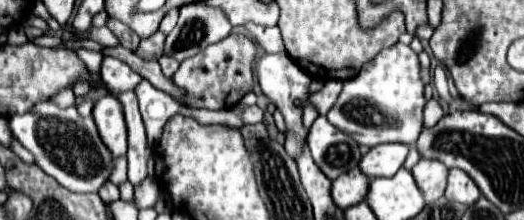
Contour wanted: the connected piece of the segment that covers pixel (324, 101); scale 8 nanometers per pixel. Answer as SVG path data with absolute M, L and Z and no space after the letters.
M329 80L329 82L323 86L323 90L315 92L313 96L309 96L307 104L311 104L321 116L327 114L329 108L331 108L331 104L337 100L337 96L339 96L339 92L341 92L341 86L343 86L343 84L341 84L339 80Z

